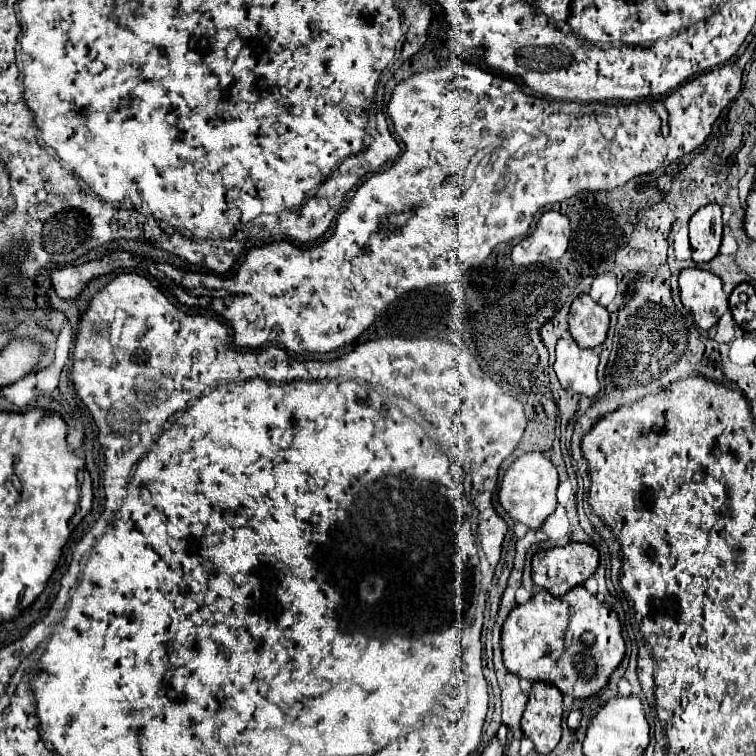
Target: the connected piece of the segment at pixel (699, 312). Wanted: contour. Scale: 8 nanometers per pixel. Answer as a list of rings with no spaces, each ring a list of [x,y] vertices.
[[[684,269],[680,273],[680,297],[702,329],[716,325],[722,313],[728,311],[728,295],[722,289],[720,277],[712,271]]]

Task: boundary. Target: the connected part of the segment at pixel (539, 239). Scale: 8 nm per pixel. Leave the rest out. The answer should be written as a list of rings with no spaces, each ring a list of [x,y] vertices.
[[[546,211],[536,223],[536,229],[512,247],[510,259],[516,265],[544,263],[548,259],[560,259],[570,241],[570,221],[566,215]]]

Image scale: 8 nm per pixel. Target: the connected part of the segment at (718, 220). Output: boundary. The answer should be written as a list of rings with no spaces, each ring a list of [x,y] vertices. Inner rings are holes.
[[[718,205],[698,209],[690,219],[690,245],[696,263],[716,257],[722,241],[722,211]]]

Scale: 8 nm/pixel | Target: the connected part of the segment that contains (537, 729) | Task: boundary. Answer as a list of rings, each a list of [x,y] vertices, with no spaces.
[[[534,683],[522,715],[522,733],[532,739],[540,755],[550,753],[560,741],[562,693],[550,683]]]

